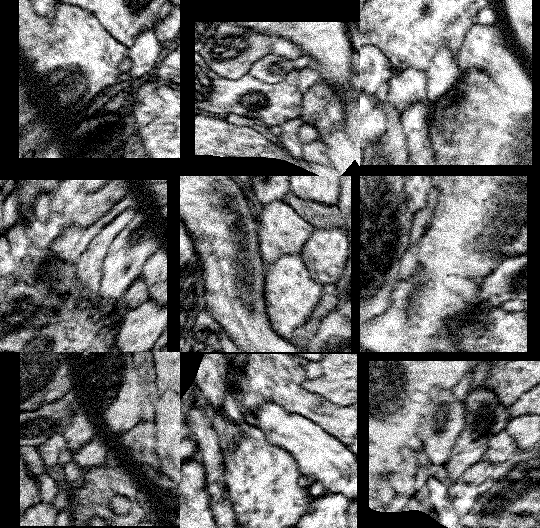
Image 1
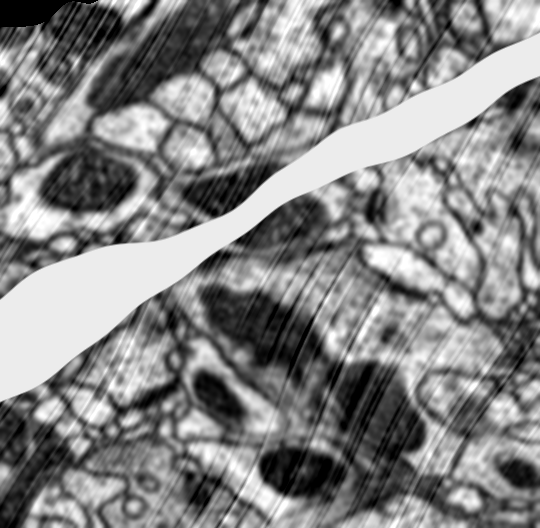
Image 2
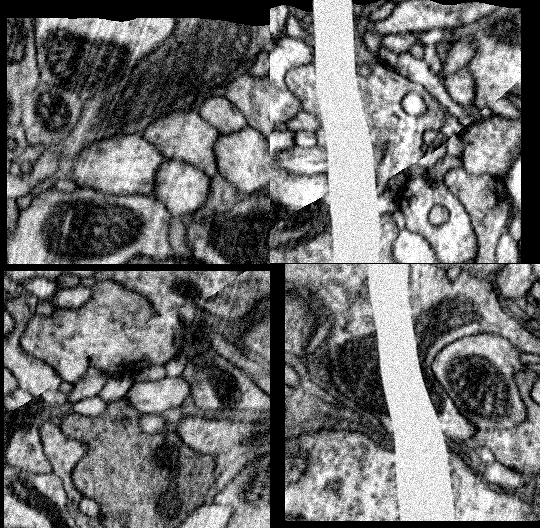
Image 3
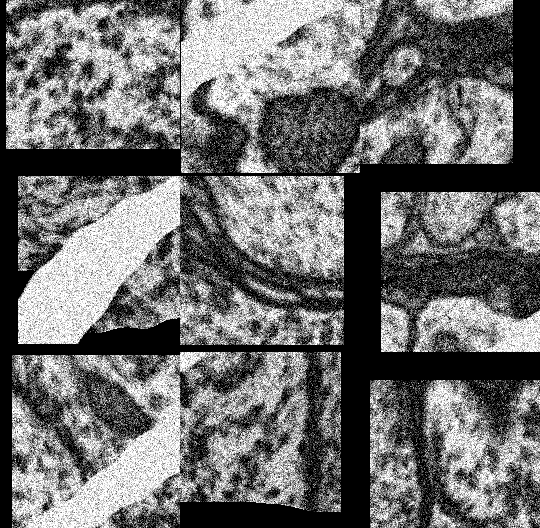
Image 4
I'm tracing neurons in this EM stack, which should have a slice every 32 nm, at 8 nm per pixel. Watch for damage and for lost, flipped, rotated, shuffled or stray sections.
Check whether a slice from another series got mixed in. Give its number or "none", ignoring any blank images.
4

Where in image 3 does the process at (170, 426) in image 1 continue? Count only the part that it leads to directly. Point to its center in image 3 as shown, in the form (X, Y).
(207, 523)

